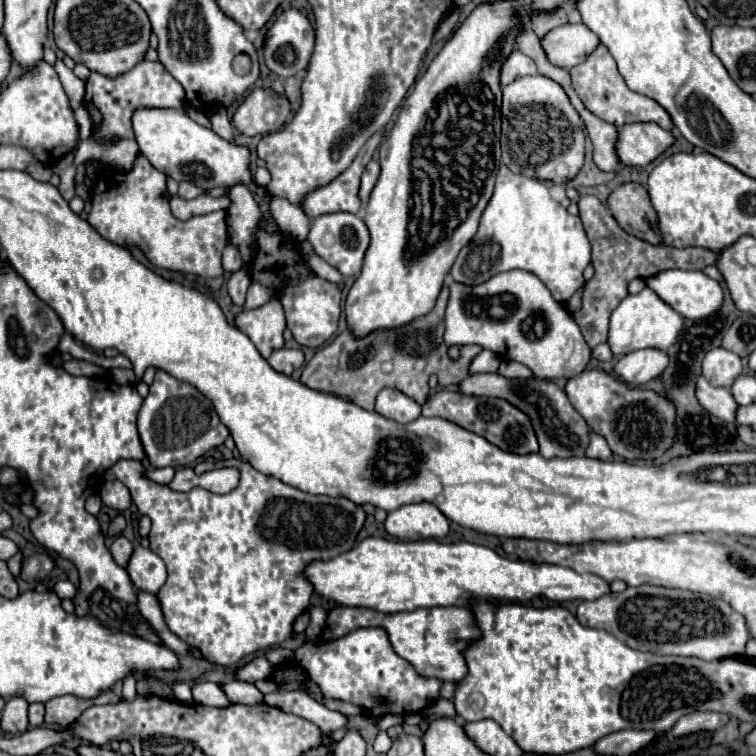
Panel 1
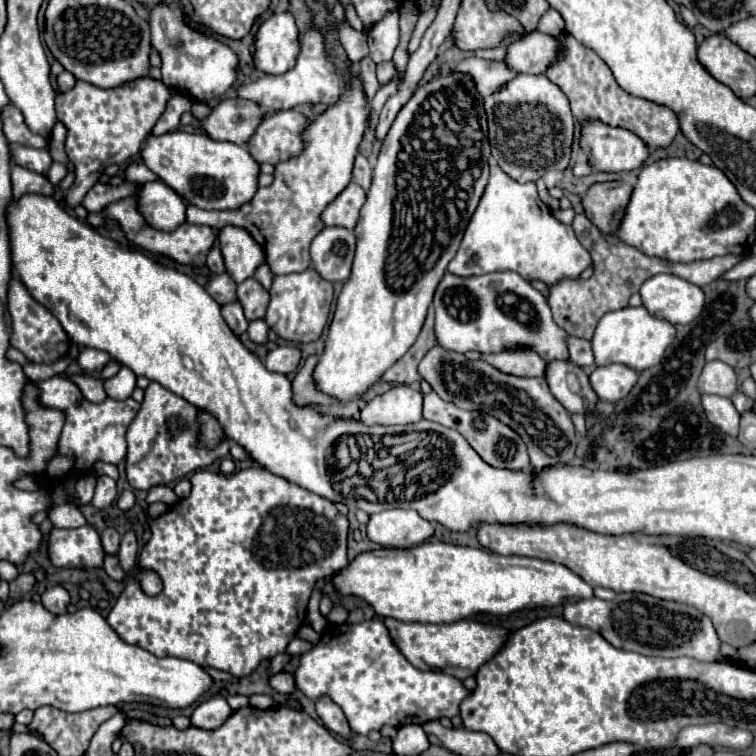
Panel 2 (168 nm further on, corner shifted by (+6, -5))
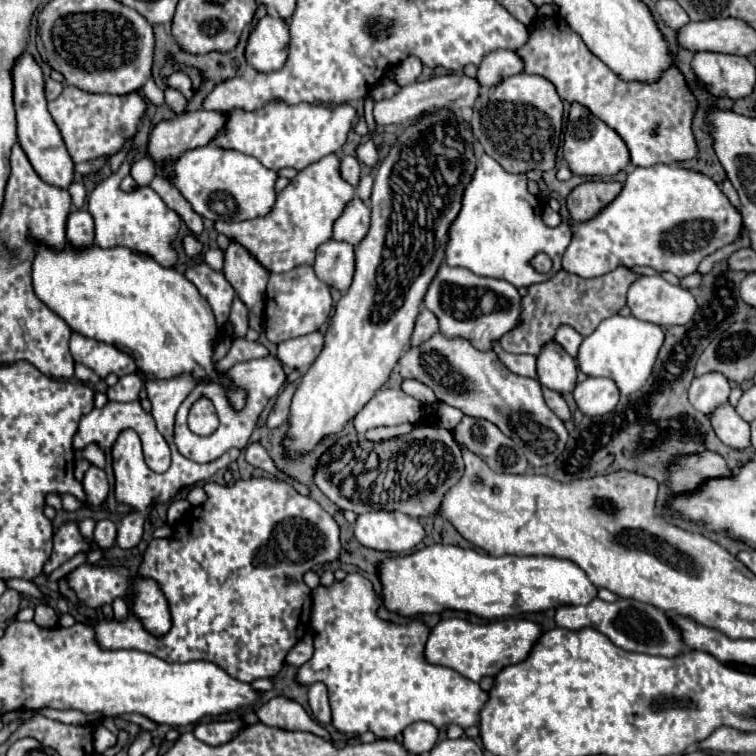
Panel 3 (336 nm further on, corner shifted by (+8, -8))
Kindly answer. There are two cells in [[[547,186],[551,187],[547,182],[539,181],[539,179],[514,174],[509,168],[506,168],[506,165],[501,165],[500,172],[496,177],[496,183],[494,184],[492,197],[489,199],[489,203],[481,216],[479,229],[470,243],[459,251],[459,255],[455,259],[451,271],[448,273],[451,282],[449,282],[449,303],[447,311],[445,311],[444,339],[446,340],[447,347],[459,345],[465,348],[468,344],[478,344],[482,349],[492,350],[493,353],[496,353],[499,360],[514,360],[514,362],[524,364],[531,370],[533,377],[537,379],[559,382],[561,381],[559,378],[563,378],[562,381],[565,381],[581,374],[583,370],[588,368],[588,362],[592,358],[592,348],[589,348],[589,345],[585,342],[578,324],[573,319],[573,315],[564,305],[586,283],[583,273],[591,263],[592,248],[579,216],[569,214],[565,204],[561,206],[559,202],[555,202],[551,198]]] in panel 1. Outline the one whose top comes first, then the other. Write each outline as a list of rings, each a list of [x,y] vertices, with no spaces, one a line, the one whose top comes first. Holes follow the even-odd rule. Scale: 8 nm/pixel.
[[[502,164],[492,197],[479,229],[470,243],[459,251],[448,273],[449,280],[478,286],[503,272],[523,269],[547,285],[555,301],[564,304],[585,285],[584,270],[591,263],[591,245],[578,215],[573,216],[549,194],[549,184],[514,174]]]
[[[523,269],[509,270],[487,280],[478,286],[465,286],[449,282],[450,296],[445,311],[445,334],[447,347],[468,344],[479,345],[482,349],[492,350],[499,360],[507,359],[520,362],[531,370],[533,377],[540,380],[559,382],[574,378],[588,368],[592,358],[592,348],[585,342],[578,324],[564,304],[555,301],[547,285],[532,272]]]

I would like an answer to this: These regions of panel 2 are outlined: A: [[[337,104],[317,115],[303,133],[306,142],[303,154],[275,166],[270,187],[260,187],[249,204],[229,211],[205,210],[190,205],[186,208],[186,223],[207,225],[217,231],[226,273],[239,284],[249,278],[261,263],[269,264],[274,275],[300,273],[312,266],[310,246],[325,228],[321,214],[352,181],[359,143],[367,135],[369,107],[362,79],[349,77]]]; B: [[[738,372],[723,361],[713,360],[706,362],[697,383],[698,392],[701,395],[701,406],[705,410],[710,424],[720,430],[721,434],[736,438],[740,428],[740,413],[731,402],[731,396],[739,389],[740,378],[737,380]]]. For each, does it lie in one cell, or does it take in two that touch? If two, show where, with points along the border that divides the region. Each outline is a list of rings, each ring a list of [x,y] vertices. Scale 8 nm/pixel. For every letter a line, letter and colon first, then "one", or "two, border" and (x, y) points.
A: two, border (217, 231), (227, 224), (243, 228), (260, 246), (266, 259)
B: two, border (701, 396), (706, 393), (714, 393), (730, 398)

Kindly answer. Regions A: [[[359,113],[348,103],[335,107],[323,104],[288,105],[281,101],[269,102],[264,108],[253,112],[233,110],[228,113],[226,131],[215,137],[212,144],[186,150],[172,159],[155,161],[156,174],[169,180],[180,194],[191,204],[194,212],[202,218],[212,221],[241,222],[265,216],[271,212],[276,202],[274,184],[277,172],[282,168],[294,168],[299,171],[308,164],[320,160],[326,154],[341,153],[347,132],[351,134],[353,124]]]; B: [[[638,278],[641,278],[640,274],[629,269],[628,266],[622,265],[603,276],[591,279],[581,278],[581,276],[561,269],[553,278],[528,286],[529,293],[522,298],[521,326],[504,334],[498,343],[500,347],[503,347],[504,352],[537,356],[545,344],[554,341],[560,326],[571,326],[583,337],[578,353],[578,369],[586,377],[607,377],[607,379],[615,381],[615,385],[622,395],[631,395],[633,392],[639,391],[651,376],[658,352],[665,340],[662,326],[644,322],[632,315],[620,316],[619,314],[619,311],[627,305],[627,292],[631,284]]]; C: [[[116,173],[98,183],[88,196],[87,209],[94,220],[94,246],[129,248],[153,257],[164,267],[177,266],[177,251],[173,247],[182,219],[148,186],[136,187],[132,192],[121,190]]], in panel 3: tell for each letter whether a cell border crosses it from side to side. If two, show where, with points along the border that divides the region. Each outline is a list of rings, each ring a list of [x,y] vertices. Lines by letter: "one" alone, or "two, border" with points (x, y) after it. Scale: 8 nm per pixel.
A: two, border (212, 143), (252, 155), (266, 167), (276, 172)
B: two, border (618, 314), (606, 317), (590, 333), (583, 337)
C: one

